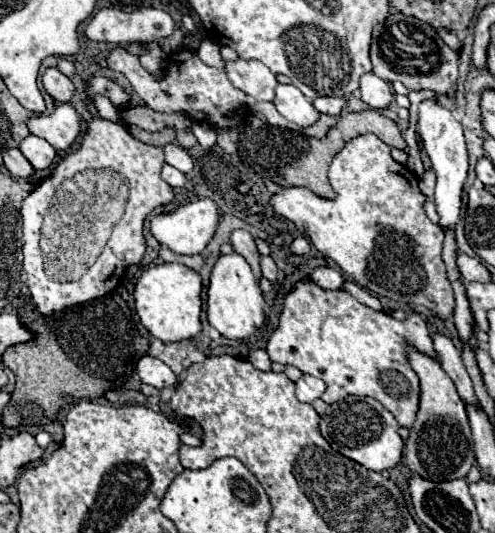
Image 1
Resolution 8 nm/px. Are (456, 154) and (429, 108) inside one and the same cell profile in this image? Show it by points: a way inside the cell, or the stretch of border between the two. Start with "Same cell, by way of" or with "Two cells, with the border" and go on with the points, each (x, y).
Same cell, by way of (450, 127)

